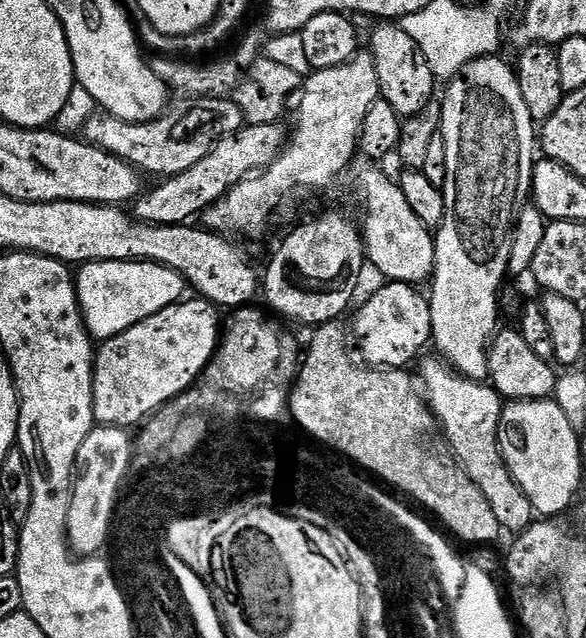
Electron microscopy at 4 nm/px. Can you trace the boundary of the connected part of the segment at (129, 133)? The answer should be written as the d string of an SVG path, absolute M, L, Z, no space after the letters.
M186 97L183 103L171 106L162 112L156 119L151 119L149 123L126 123L123 119L117 119L114 115L105 113L95 113L88 122L84 132L85 142L91 147L99 147L101 151L110 151L113 155L118 155L127 163L143 165L146 163L148 170L157 177L169 177L184 173L184 169L192 169L196 161L208 157L208 153L228 133L236 133L244 126L242 107L234 102L230 97Z

